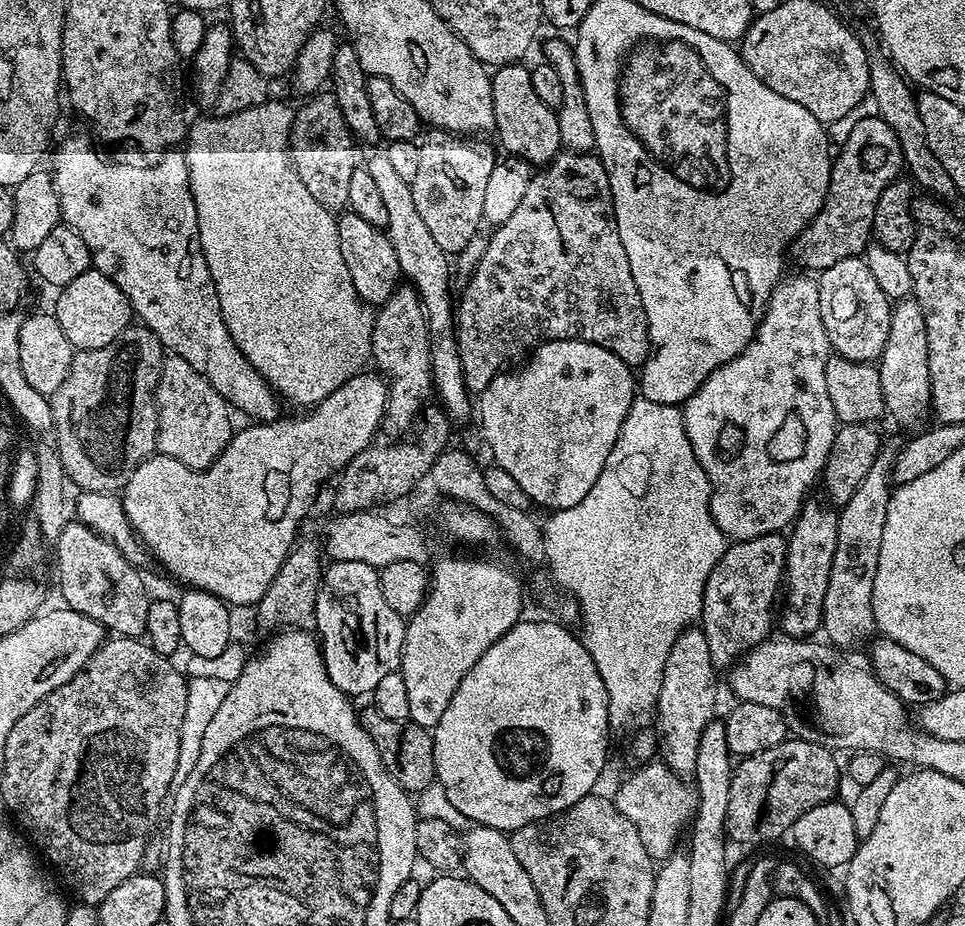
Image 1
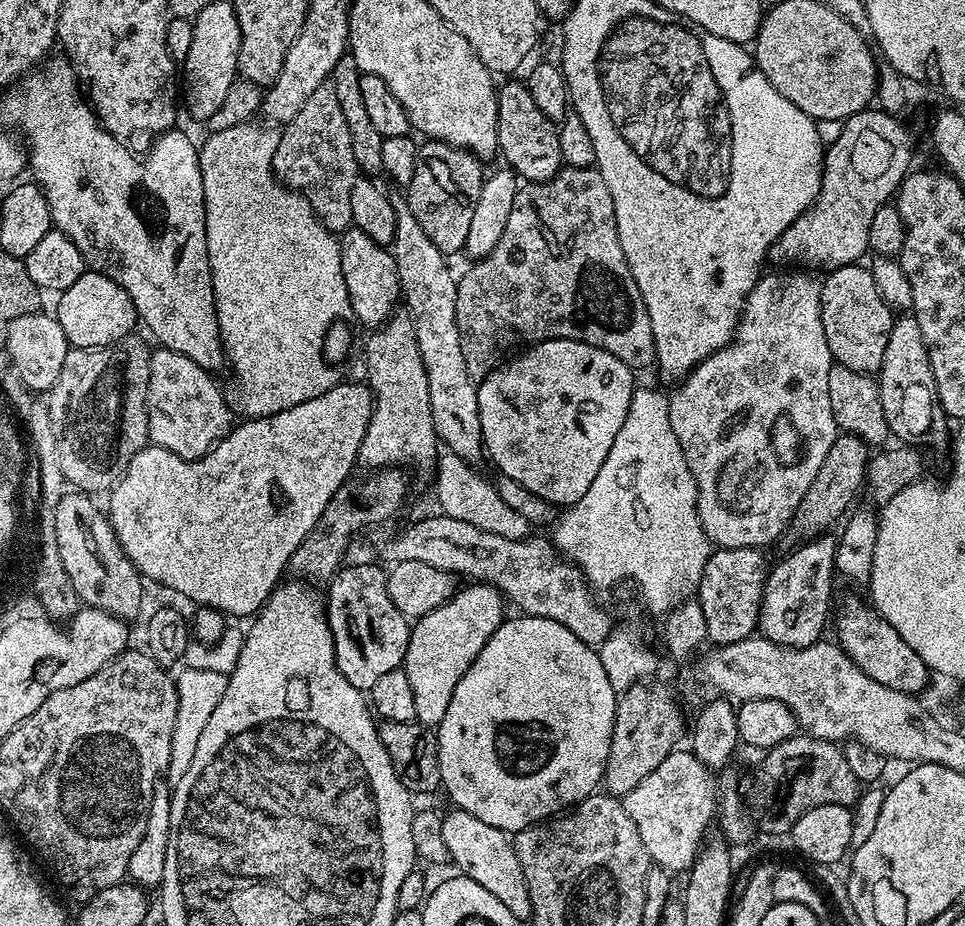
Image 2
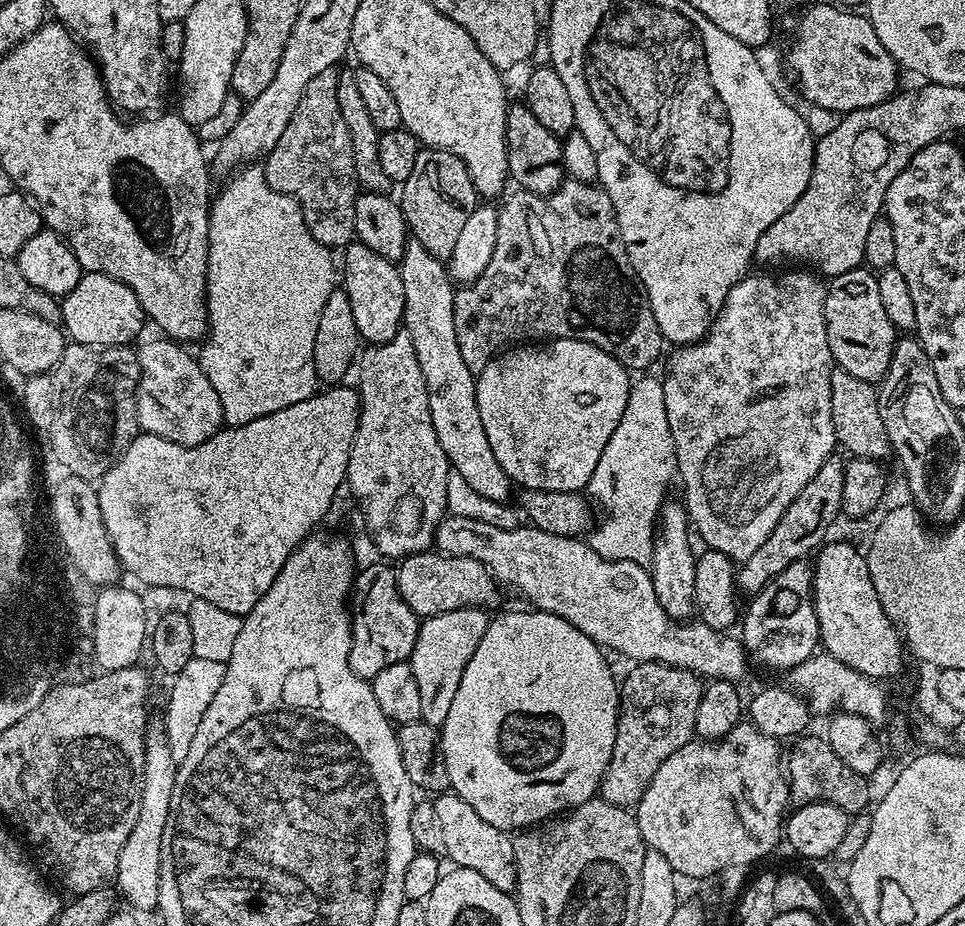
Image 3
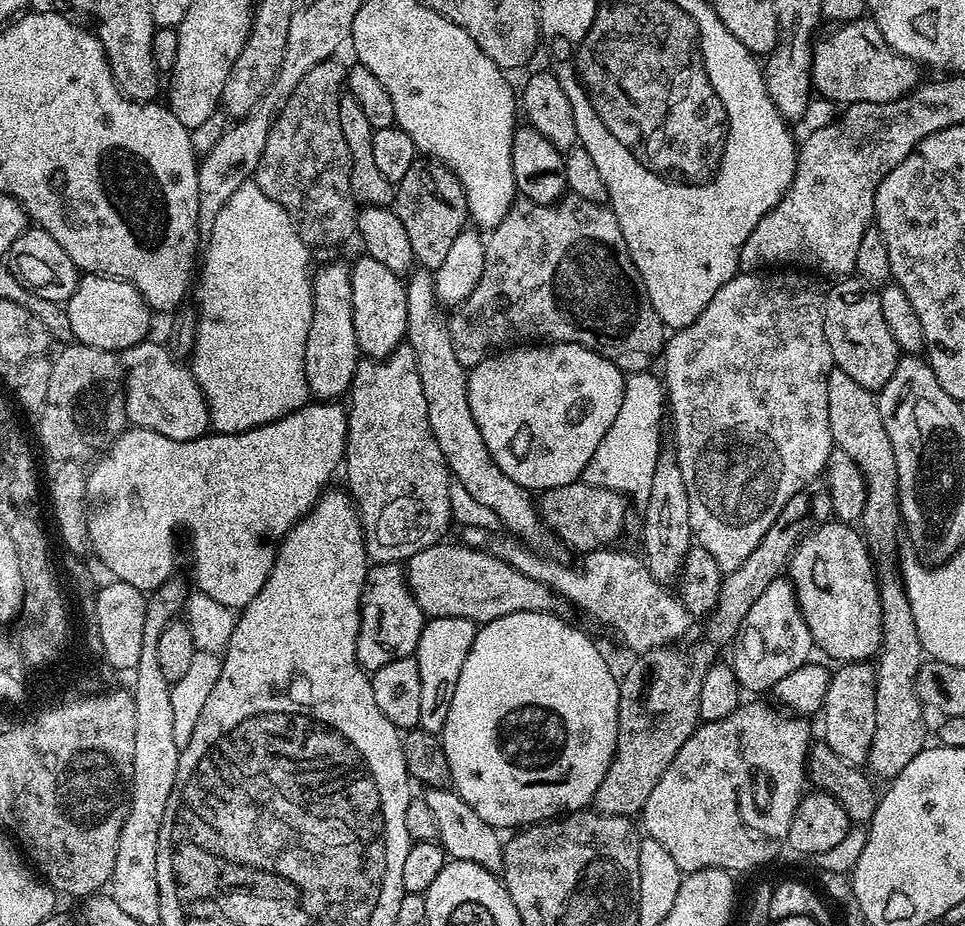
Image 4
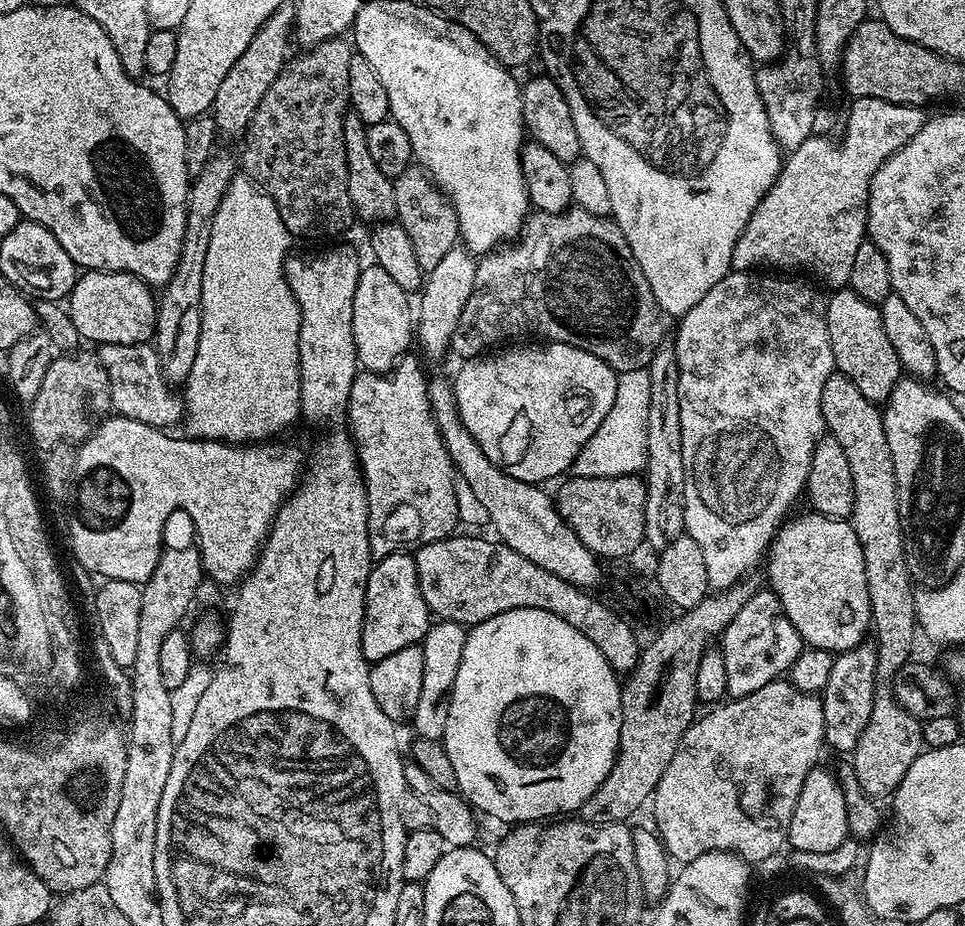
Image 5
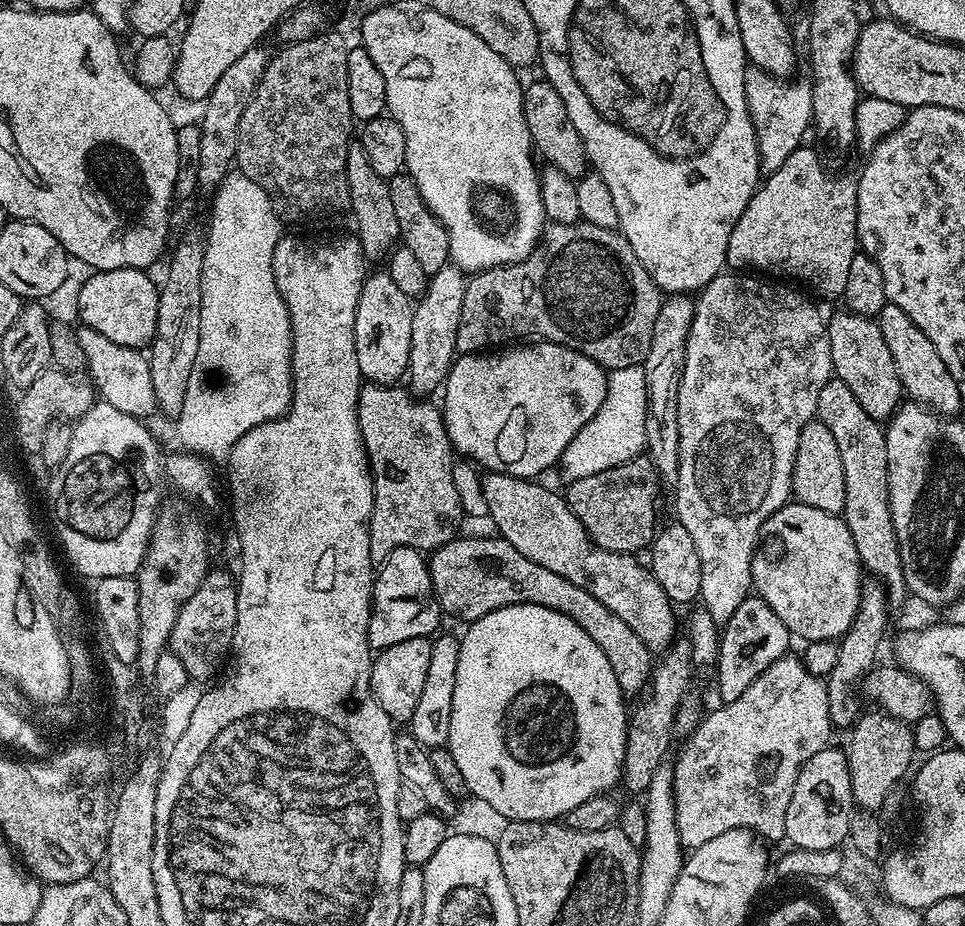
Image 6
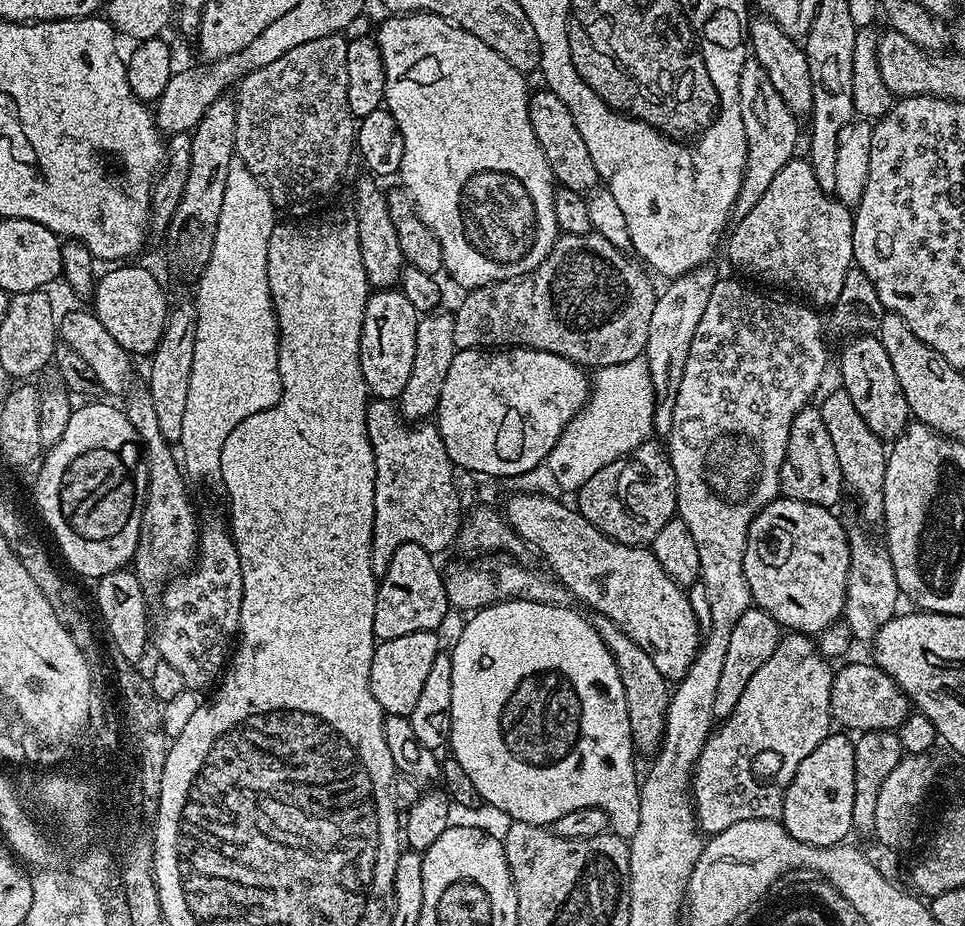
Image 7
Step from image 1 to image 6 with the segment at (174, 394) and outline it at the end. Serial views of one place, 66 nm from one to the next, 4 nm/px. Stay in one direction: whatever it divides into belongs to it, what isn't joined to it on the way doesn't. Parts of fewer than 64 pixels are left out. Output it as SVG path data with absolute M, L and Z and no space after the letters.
M87 326L81 327L77 336L88 359L87 375L103 403L114 406L114 410L122 410L122 414L137 418L148 418L151 412L157 411L148 356L141 349L118 346L118 342L110 342L106 334L98 334L98 330Z

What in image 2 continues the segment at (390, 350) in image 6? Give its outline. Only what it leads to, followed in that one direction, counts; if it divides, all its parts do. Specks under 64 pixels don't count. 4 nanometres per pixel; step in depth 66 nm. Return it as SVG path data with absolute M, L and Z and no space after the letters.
M356 227L347 228L339 233L342 274L346 278L346 294L351 315L357 316L364 324L379 326L387 322L397 311L396 303L402 300L398 266L391 251L385 245L374 242L367 234Z

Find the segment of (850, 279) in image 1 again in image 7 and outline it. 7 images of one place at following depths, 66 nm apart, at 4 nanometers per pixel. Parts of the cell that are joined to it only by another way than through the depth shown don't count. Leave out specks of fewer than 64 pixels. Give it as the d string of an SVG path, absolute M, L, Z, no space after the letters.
M861 334L851 337L849 344L840 352L840 380L843 391L850 394L858 414L866 418L866 426L878 434L878 438L891 442L903 434L910 423L910 413L906 394L898 386L898 374L894 374L894 365L882 346L879 335Z

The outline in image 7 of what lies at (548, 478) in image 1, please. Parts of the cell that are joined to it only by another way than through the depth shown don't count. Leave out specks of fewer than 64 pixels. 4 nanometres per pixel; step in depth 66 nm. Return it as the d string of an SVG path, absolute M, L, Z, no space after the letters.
M461 348L454 354L454 362L450 362L450 370L446 374L446 383L442 385L442 398L436 407L434 423L442 442L446 446L446 454L452 459L453 465L464 467L466 470L479 474L481 477L492 475L495 478L502 476L524 476L532 472L536 467L547 461L550 450L558 442L562 430L571 422L573 416L580 413L584 403L588 400L590 380L585 369L572 360L562 358L558 354L550 354L546 350L534 350L533 348L509 348L507 350L485 350L482 348Z

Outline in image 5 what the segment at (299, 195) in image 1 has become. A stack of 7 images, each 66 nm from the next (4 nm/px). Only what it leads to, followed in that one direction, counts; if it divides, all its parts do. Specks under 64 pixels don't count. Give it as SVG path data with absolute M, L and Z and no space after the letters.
M237 178L232 181L232 185L226 190L226 194L222 198L222 206L218 206L218 214L214 214L214 230L210 230L210 250L206 250L206 267L202 270L202 330L198 334L198 354L194 354L194 367L190 369L186 383L182 388L182 399L184 401L184 410L186 413L186 424L188 420L188 432L189 437L197 440L223 440L225 444L247 444L249 442L264 442L272 436L275 432L280 432L283 428L288 428L297 419L301 419L302 413L300 410L300 359L298 358L298 334L300 333L300 307L298 302L294 298L294 294L290 290L288 285L288 279L284 277L284 262L289 255L290 249L288 249L288 243L290 243L290 237L286 226L282 222L282 214L278 210L278 206L271 200L267 194L255 184L249 182L244 178Z

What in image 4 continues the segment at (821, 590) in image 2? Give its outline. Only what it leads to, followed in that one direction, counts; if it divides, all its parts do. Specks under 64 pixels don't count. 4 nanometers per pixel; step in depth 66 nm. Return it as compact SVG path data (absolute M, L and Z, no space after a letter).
M781 578L770 582L770 586L766 586L766 591L758 594L754 606L750 606L750 614L746 614L746 618L742 618L740 628L735 632L733 640L736 641L732 644L730 663L741 689L745 693L767 693L775 684L782 682L782 678L786 678L786 674L798 670L798 666L809 663L811 656L808 655L814 652L812 635L802 618L800 607L796 604L796 591L792 589L791 580Z

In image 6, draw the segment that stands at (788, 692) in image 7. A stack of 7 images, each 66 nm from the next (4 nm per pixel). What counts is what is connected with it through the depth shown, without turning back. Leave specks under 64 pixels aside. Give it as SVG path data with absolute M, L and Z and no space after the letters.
M789 654L778 658L778 662L774 662L766 670L762 670L762 674L758 678L754 678L754 682L750 682L750 686L744 693L742 698L738 698L738 702L730 702L729 704L721 703L720 708L716 708L712 713L705 715L692 733L687 735L684 749L676 756L676 764L671 765L672 781L674 782L674 798L676 799L676 821L678 822L678 834L680 841L684 844L685 849L691 850L702 846L702 842L710 842L710 838L718 838L718 834L726 834L728 830L738 830L746 828L750 832L755 832L757 836L765 841L785 839L784 831L786 830L786 810L790 807L790 794L794 794L794 782L798 782L798 770L802 770L802 766L810 758L814 758L814 754L818 754L818 750L829 747L834 727L830 718L830 702L827 696L828 686L821 677L813 674L803 662L799 655Z

